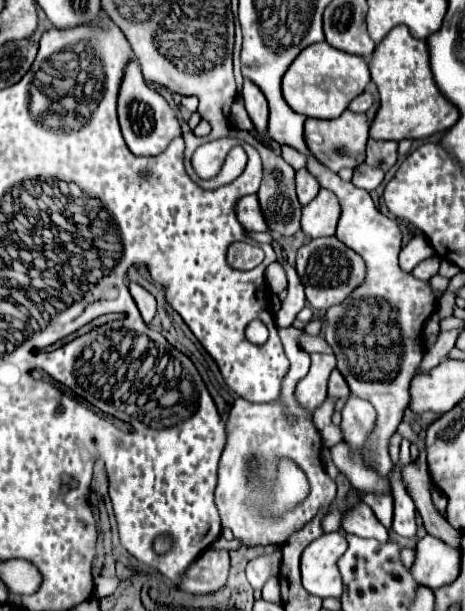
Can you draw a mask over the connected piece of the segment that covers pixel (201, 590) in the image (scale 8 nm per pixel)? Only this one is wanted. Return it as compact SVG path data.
M206 550L189 566L181 588L191 594L209 594L226 583L230 563L227 550Z

